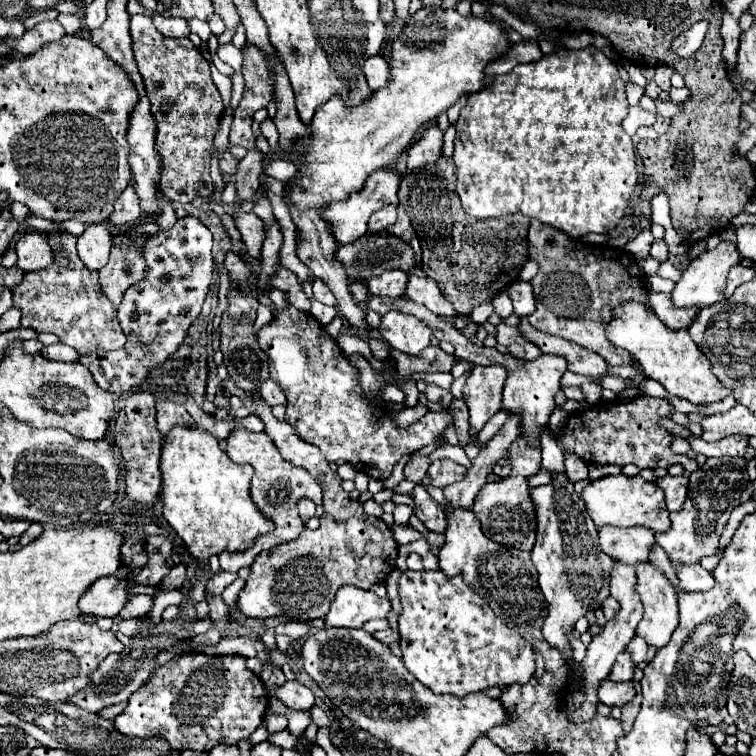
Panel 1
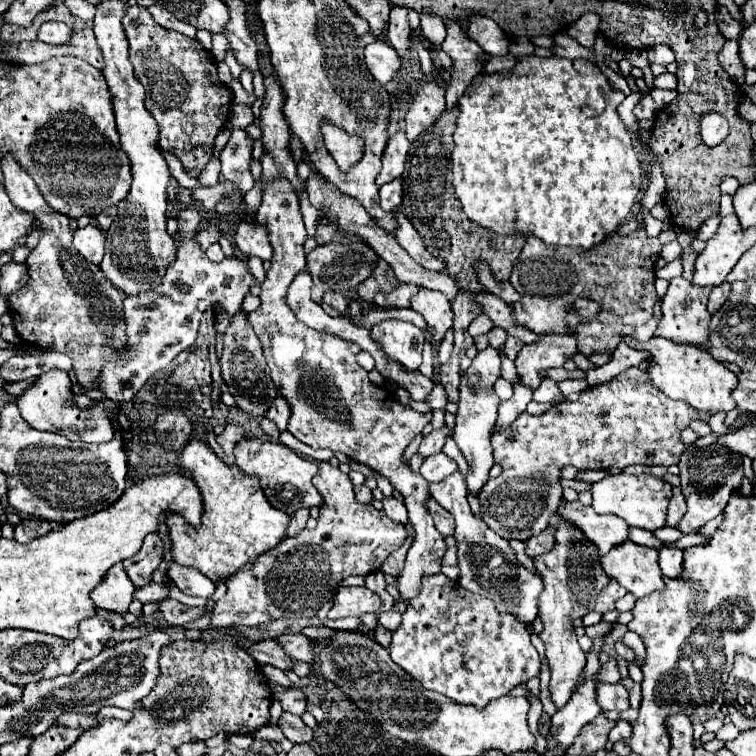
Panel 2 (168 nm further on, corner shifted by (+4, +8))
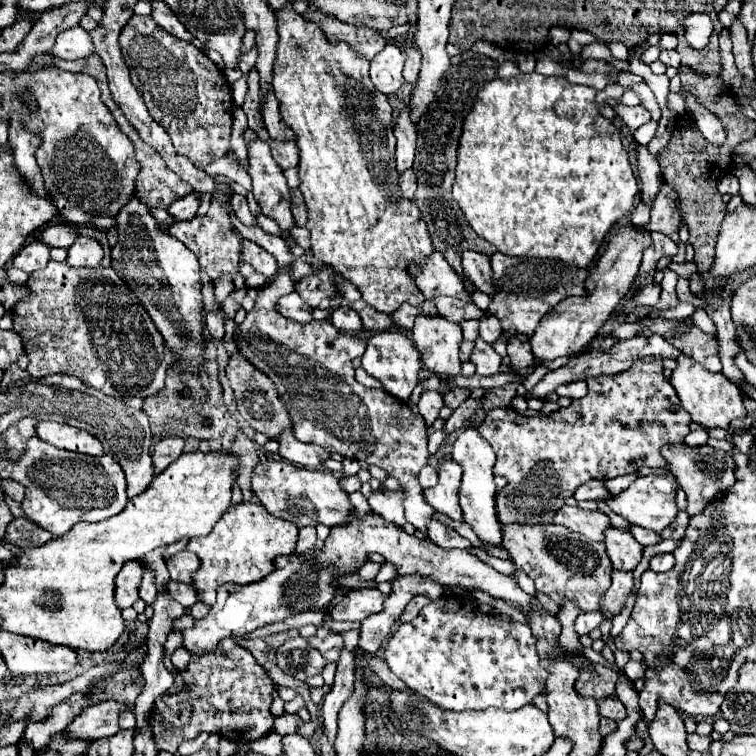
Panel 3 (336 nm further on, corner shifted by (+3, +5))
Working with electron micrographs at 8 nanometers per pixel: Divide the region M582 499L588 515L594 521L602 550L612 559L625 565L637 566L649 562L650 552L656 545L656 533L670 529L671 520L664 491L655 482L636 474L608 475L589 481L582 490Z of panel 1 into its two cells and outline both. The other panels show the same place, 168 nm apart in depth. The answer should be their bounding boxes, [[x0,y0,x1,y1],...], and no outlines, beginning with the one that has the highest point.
[[582,474,671,532],[598,526,656,566]]

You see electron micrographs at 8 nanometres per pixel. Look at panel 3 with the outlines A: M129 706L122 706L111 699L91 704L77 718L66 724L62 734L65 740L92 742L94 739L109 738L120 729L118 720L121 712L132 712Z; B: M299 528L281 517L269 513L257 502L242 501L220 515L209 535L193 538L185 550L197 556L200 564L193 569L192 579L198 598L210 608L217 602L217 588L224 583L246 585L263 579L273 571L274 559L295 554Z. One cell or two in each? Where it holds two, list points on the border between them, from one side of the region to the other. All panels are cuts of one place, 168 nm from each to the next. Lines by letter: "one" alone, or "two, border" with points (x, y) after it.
A: one
B: one

